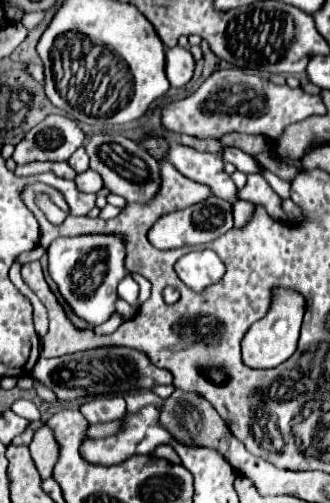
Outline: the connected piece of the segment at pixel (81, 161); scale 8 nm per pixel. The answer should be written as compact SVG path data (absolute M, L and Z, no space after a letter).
M83 147L77 149L67 163L69 163L77 173L83 173L83 171L89 169L89 157L85 157L85 149L83 149Z

